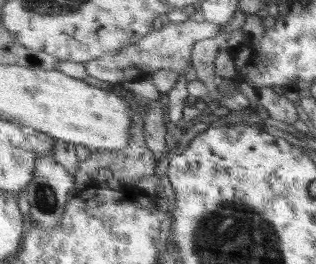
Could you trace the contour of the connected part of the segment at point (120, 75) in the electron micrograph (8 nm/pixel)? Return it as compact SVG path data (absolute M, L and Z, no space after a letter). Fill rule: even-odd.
M191 18L183 23L171 22L166 26L162 25L160 29L153 28L136 44L121 48L116 53L106 54L85 62L84 65L90 77L110 83L143 78L163 69L185 70L192 61L194 44L198 40L214 38L220 33L219 26L208 21L197 22Z

